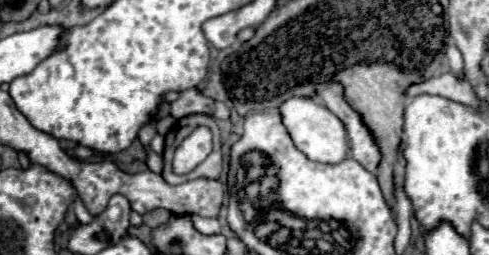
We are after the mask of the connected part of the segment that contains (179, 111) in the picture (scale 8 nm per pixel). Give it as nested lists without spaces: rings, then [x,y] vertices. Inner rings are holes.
[[[185,90],[175,102],[169,104],[169,114],[179,120],[189,114],[209,114],[217,120],[229,120],[229,108],[223,102],[211,100],[197,90]]]

